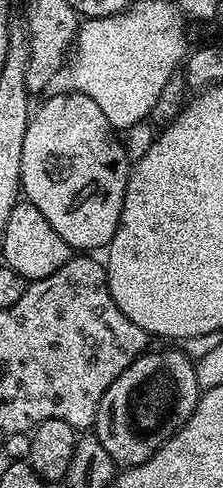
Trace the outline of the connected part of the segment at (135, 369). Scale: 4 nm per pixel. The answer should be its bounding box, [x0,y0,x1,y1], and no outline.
[95,348,203,467]

